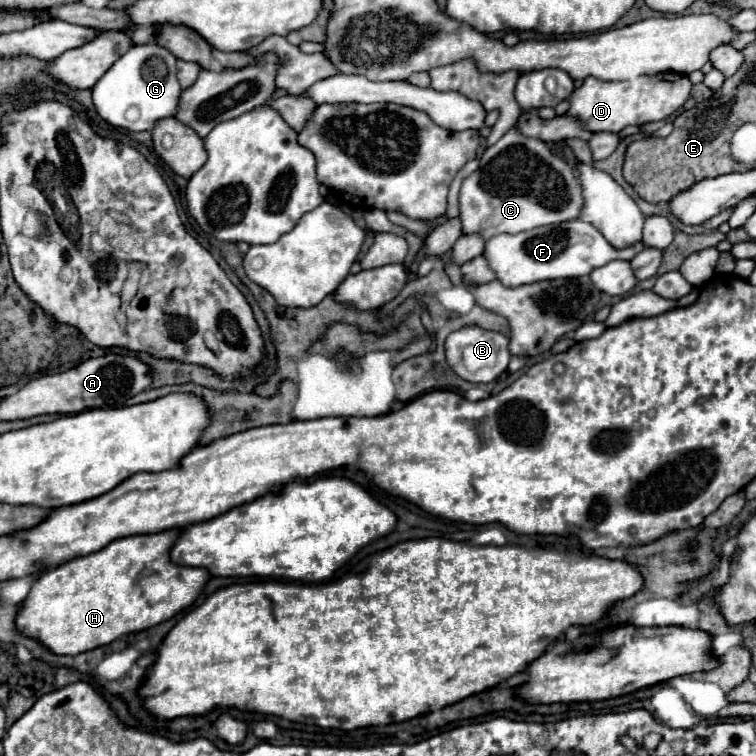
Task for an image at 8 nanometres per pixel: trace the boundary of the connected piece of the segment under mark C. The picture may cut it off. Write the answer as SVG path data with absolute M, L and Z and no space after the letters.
M512 128L494 146L488 146L484 150L480 158L480 168L472 172L460 186L458 206L460 206L458 218L462 224L462 234L480 234L484 240L490 240L492 236L502 232L516 234L536 226L576 220L584 206L584 198L580 180L574 176L572 166L562 156L554 154L546 142L526 138L516 128Z

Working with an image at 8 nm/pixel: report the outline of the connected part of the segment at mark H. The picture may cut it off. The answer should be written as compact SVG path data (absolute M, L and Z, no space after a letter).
M178 530L120 538L94 554L74 558L52 570L44 570L40 576L34 578L28 596L18 608L14 620L16 630L26 638L38 640L54 654L76 656L98 646L106 646L124 634L140 632L172 618L176 612L190 606L198 598L202 586L210 578L206 576L204 568L170 564L168 550L170 544L174 542L174 536L178 536Z

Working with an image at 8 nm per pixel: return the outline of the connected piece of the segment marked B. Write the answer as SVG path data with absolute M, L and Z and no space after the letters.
M464 326L460 330L454 330L446 338L446 362L448 366L464 380L472 384L486 384L496 378L500 378L502 372L506 372L510 362L510 350L508 350L508 338L500 332L486 330L480 326Z

